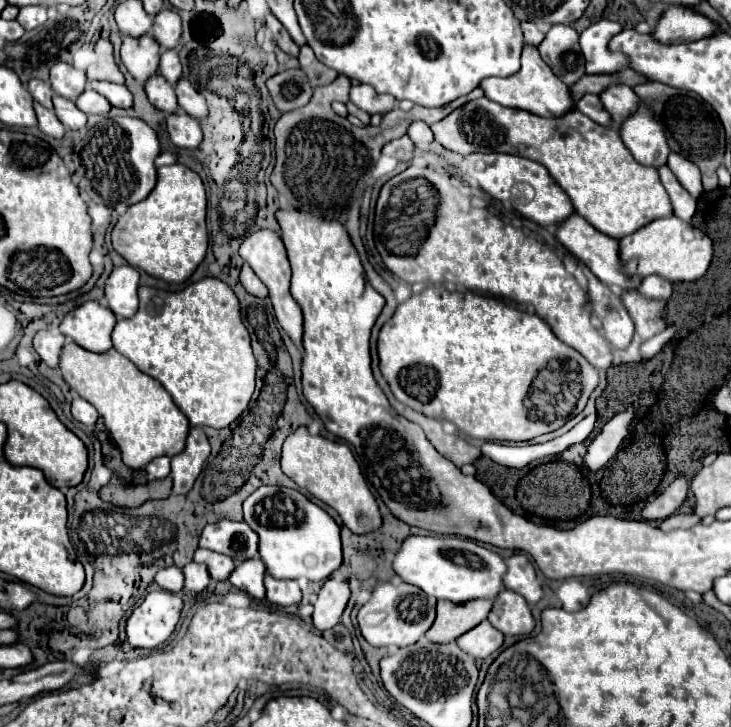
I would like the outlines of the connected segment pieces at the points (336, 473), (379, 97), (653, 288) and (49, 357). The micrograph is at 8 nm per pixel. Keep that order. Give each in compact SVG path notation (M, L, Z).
M299 426L283 442L281 470L301 488L307 488L315 498L335 508L351 532L365 534L381 526L379 506L369 490L364 472L361 472L351 448L345 442L333 442L323 436L311 436L307 426Z
M357 84L357 86L351 86L351 102L355 106L359 106L361 110L367 110L369 114L385 114L389 110L393 110L395 106L395 98L389 96L389 94L379 94L375 92L371 86L367 84Z
M651 274L643 280L639 292L645 294L647 298L669 298L673 292L673 284L659 274Z
M41 330L35 334L33 338L33 348L35 352L41 356L41 360L49 366L49 368L57 368L59 364L59 354L61 348L65 344L65 336L63 334L53 334L49 330Z

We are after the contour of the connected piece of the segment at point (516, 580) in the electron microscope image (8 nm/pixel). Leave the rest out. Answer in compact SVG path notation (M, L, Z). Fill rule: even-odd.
M513 554L513 556L505 558L505 564L507 564L507 572L503 576L505 588L521 594L529 602L529 606L537 604L543 596L543 588L537 580L537 574L535 574L535 568L533 568L529 556Z

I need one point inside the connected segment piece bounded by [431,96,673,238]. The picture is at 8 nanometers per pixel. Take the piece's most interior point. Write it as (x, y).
(610, 189)

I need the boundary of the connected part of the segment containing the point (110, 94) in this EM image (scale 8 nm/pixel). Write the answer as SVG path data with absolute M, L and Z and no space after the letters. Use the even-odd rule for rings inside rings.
M99 84L99 94L103 94L111 106L117 108L131 108L133 106L133 94L125 88L125 86L117 86L117 84Z

